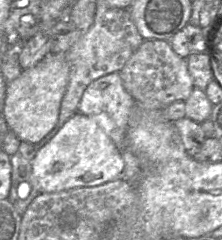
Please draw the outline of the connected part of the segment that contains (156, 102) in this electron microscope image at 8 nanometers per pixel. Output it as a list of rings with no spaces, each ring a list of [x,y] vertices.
[[[144,40],[120,74],[126,91],[133,97],[136,105],[144,109],[163,110],[175,101],[185,102],[195,88],[187,59],[179,56],[170,41],[166,40]]]

